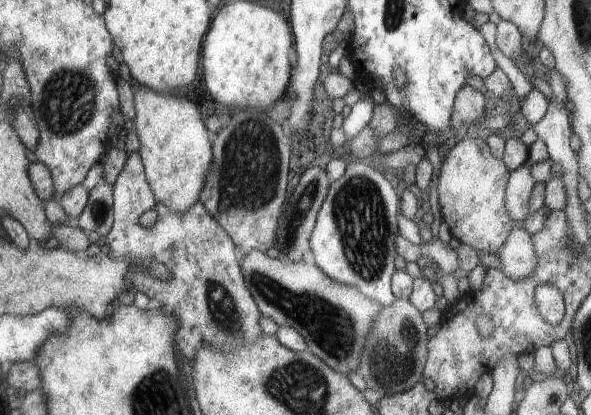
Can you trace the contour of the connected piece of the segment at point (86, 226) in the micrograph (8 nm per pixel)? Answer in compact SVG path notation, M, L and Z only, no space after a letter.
M100 180L88 192L86 205L73 221L82 231L96 231L106 235L113 224L113 191L111 185Z

